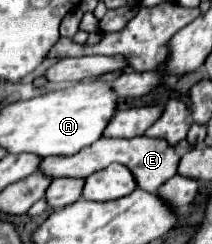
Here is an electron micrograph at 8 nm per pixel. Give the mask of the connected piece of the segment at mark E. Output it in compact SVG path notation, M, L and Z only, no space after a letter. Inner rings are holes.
M137 136L137 138L129 138L129 140L101 138L99 142L93 142L91 146L85 146L83 150L79 150L77 154L71 154L71 156L45 156L39 162L39 170L43 170L43 174L47 174L47 178L61 178L61 176L85 178L87 174L93 174L114 162L119 162L131 170L131 174L135 176L137 188L155 192L163 182L167 182L171 176L177 174L179 158L181 158L179 150L175 150L161 138L147 138L147 136Z

